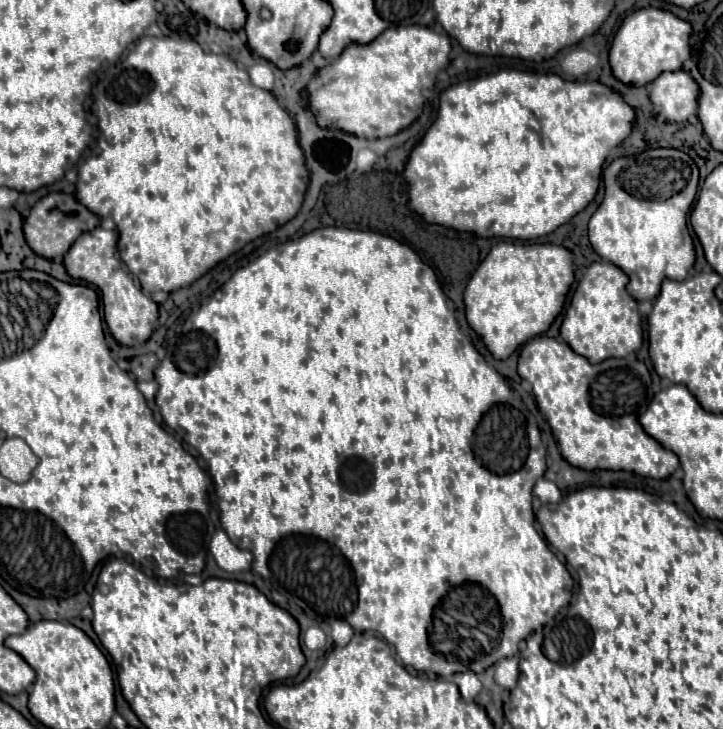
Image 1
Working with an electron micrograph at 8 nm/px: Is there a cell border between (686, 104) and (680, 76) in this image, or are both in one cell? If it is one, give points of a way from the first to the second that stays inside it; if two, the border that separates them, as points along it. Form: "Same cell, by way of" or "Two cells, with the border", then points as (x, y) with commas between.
Same cell, by way of (688, 89)

